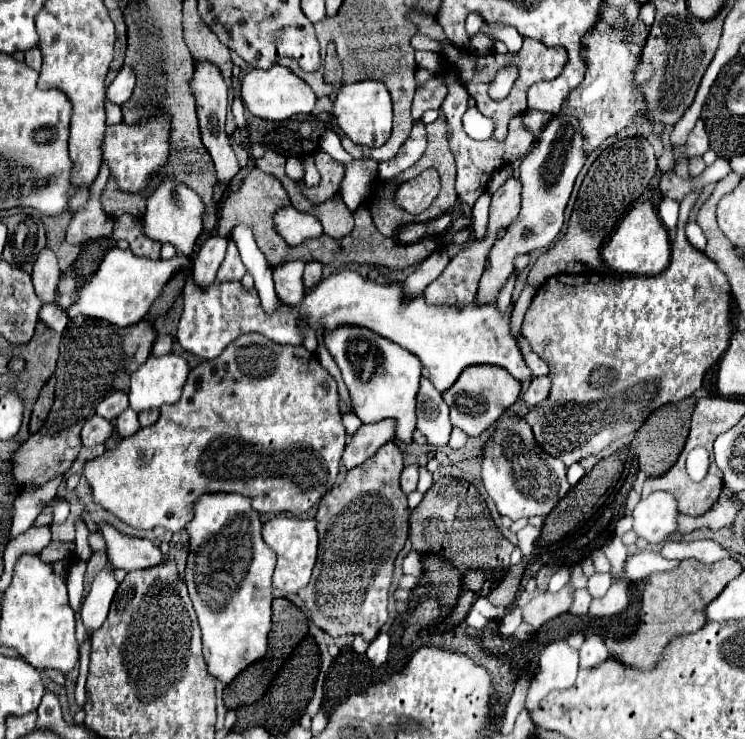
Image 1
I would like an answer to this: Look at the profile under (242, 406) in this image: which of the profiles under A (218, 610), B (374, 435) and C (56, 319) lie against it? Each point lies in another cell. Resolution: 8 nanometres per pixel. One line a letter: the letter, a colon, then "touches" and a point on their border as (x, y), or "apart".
A: touches (224, 492)
B: touches (344, 449)
C: apart

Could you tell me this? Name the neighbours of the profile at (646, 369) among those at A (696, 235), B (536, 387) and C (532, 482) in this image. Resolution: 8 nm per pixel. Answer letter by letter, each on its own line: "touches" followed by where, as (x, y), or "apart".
A: touches (689, 242)
B: touches (548, 392)
C: touches (540, 444)

